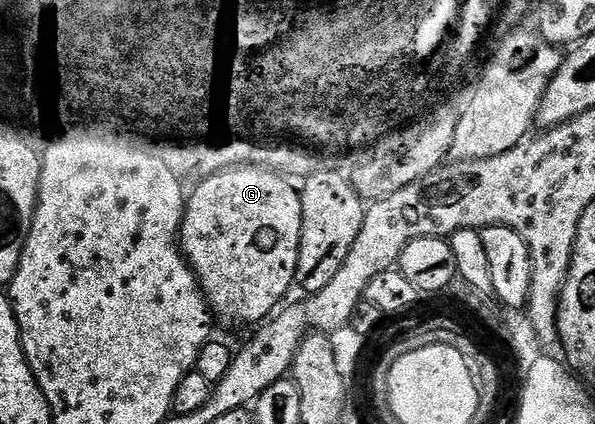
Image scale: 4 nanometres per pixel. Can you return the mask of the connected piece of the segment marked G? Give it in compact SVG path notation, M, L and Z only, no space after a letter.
M257 166L221 170L196 185L181 218L179 249L197 275L212 317L229 326L264 323L282 305L281 297L295 286L303 220L301 195L280 175Z

